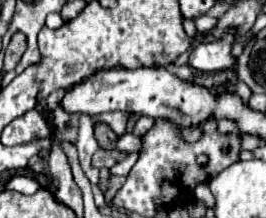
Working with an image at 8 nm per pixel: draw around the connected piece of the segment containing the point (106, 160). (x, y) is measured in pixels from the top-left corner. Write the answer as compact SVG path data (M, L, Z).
M97 150L97 152L93 154L91 166L93 166L93 168L113 168L113 166L119 164L125 156L127 156L127 152L121 152L121 150Z

